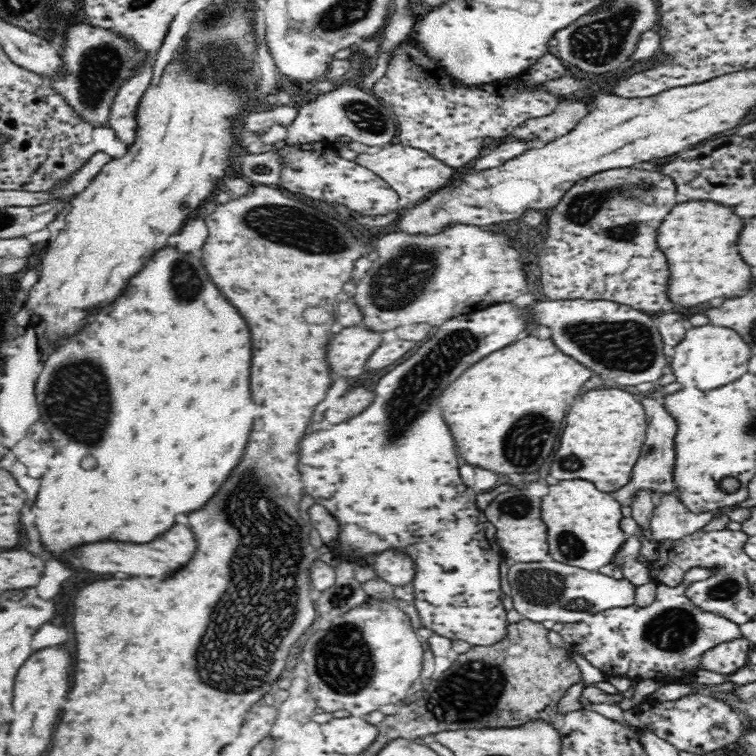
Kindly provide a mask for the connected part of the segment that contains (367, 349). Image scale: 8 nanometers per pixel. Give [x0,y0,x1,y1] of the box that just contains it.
[328,326,382,378]

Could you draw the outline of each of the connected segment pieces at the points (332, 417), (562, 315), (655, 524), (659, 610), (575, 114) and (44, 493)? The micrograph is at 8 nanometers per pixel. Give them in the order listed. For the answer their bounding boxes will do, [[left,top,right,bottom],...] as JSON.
[[326,388,375,424],[533,299,670,386],[648,493,712,543],[559,564,742,680],[513,102,590,145],[31,246,256,556]]

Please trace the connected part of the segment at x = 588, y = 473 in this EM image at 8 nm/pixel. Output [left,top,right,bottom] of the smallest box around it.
[550,390,646,493]

